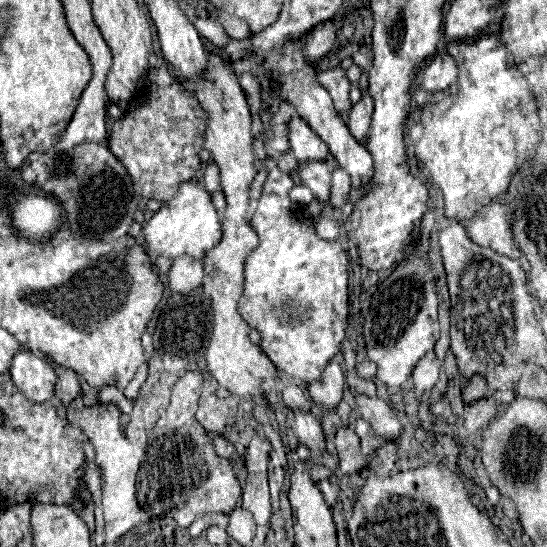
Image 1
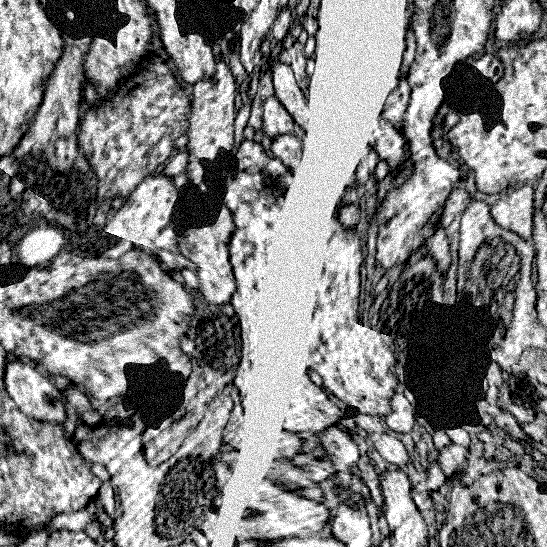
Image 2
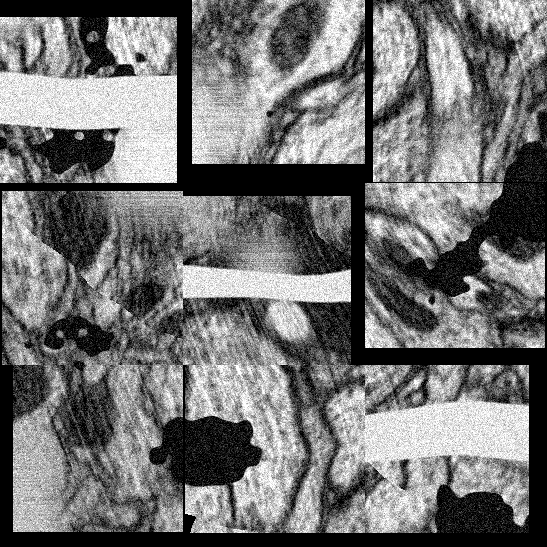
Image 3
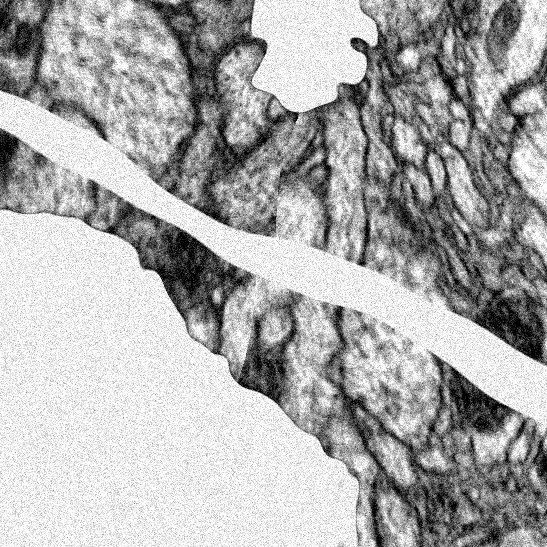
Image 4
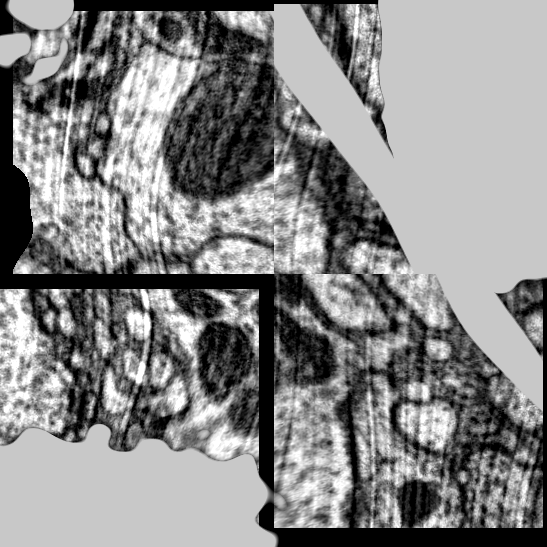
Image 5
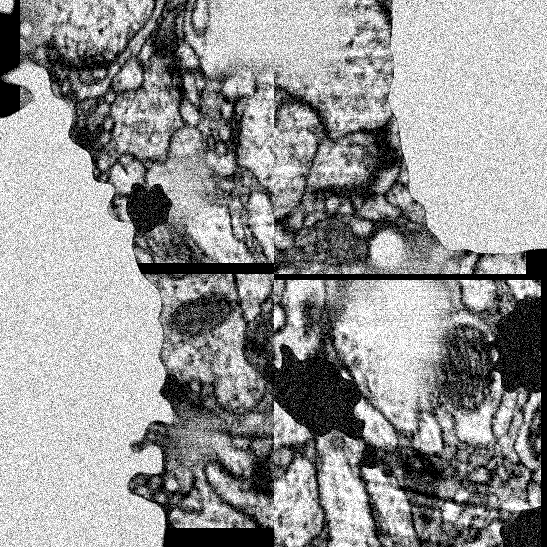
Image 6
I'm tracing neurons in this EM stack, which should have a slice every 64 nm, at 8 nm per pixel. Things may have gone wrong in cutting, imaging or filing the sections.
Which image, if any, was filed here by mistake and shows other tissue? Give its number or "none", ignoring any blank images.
5

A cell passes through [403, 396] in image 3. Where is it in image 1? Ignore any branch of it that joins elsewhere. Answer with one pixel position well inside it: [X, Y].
[212, 182]

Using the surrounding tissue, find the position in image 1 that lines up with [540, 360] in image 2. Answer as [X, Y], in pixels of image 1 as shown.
[538, 371]

